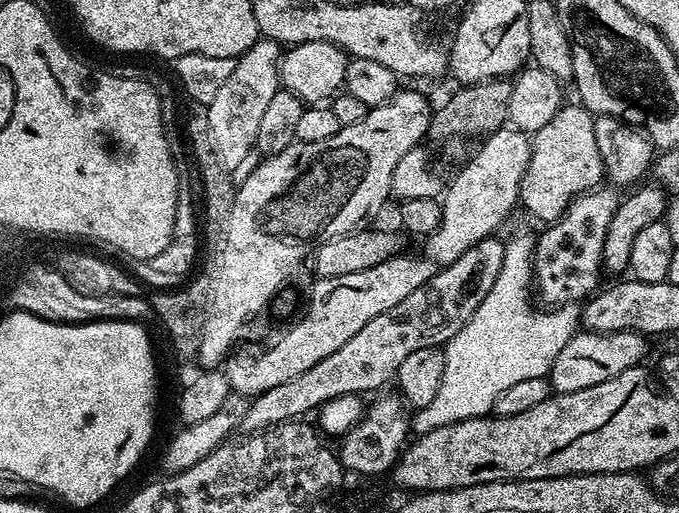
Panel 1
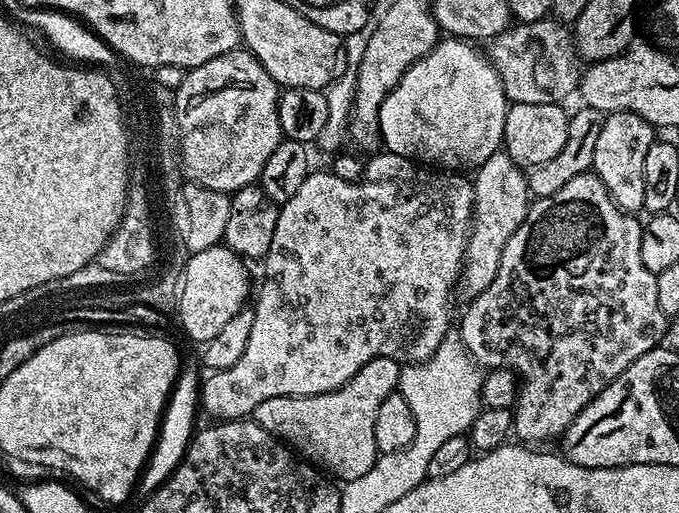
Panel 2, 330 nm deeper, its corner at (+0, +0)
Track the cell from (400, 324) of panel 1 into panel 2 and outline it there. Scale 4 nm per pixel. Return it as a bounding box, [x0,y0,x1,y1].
[459,150,530,298]

